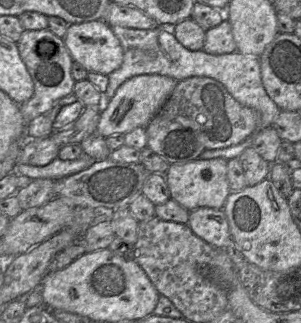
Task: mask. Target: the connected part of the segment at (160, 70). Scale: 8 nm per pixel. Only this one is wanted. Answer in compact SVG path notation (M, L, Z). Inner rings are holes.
M122 26L111 27L123 49L123 61L120 67L108 74L108 86L103 93L104 103L110 99L117 88L128 79L145 74L159 74L177 81L189 77L211 77L221 82L228 92L240 104L253 108L260 113L260 122L254 132L238 145L227 148L206 150L199 159L238 158L248 147L251 147L256 136L264 129L272 126L281 109L267 94L261 78L260 57L246 55L238 51L227 54L213 55L204 50L192 51L184 47L175 37L171 28L156 27L153 29L135 29Z

